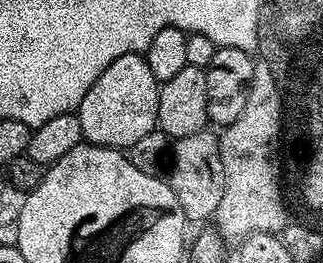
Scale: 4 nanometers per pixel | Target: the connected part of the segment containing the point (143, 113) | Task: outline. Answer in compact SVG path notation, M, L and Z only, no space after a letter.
M138 52L121 54L117 62L109 62L105 74L89 86L89 94L81 98L77 109L84 141L99 144L102 148L130 150L133 142L156 131L159 85L160 81L153 78L153 70L149 70L146 55Z

